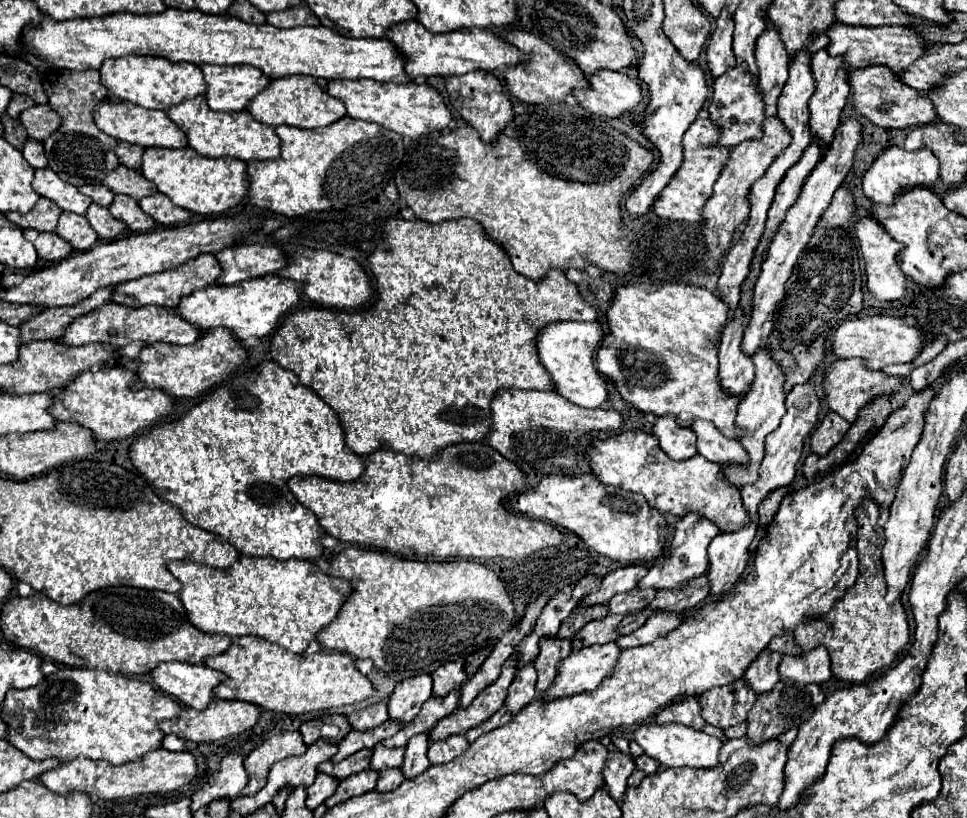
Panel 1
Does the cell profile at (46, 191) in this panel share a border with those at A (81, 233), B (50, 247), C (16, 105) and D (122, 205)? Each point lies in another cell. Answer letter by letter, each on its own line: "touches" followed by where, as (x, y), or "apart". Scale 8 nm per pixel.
A: touches (73, 212)
B: apart
C: apart
D: apart

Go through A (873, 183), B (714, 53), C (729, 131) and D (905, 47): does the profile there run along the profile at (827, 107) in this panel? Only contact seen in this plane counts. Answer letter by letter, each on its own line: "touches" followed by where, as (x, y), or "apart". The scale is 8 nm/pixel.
A: apart
B: apart
C: apart
D: touches (838, 56)

